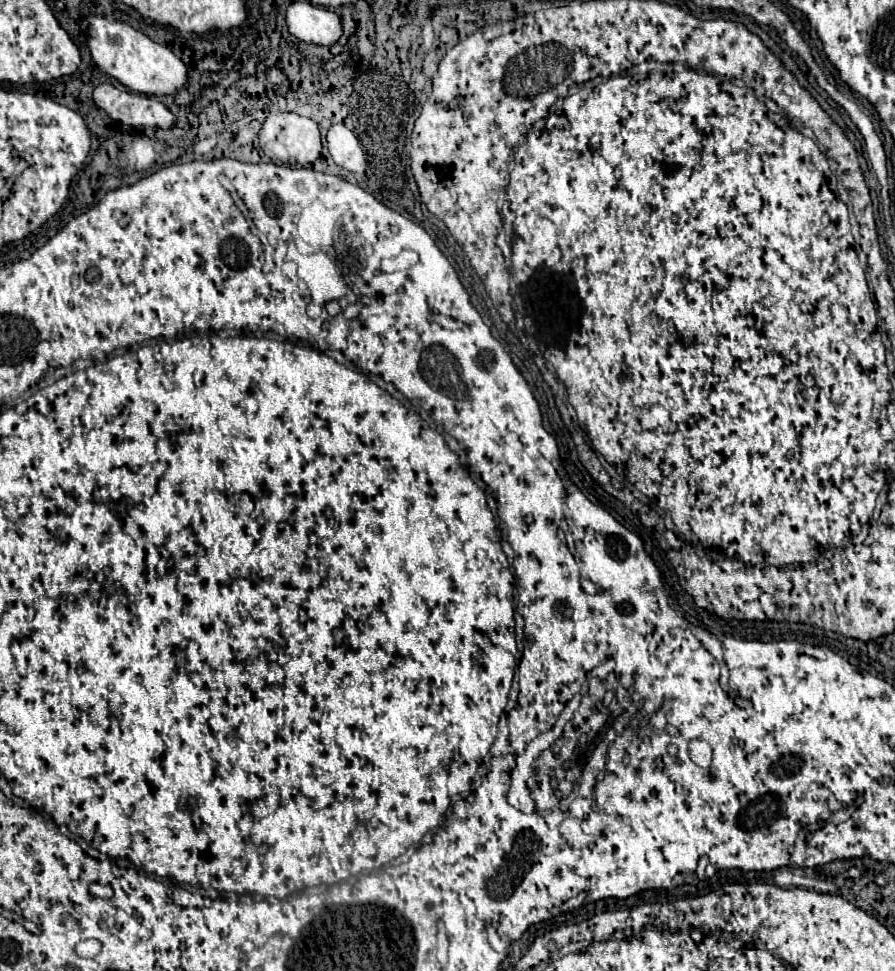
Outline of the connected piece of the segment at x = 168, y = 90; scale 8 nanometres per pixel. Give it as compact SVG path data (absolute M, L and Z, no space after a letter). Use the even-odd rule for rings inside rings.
M91 16L87 18L87 22L89 22L87 46L93 54L93 60L105 74L117 78L129 90L147 96L167 96L175 94L187 84L187 66L167 46L153 42L143 32L131 28L125 22L113 22L101 16Z

